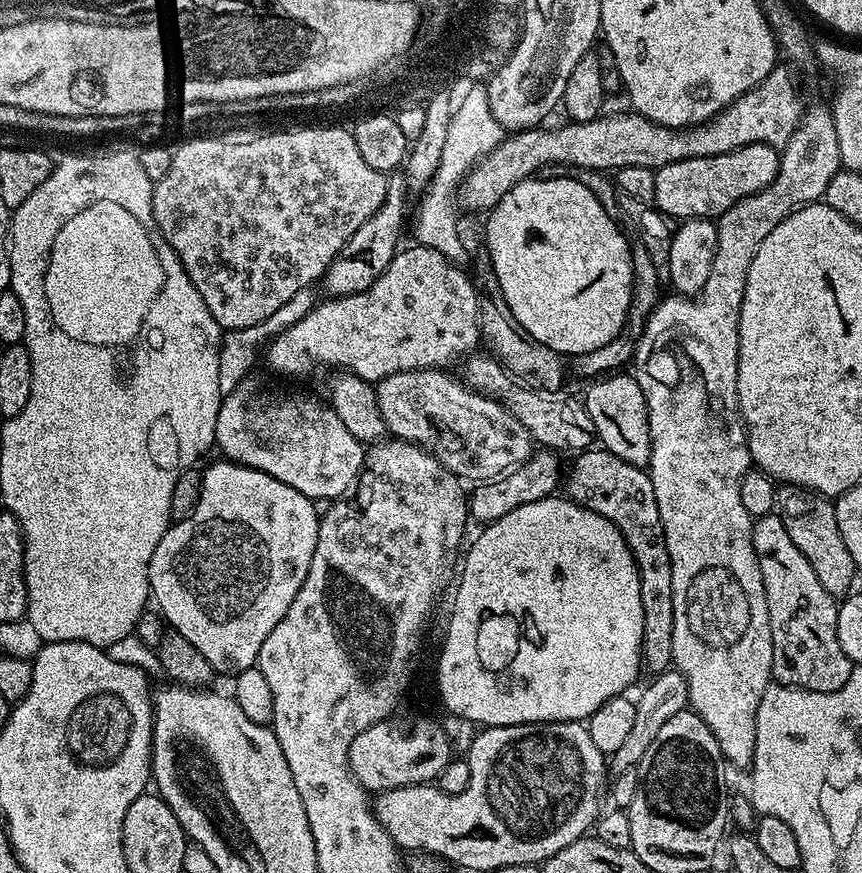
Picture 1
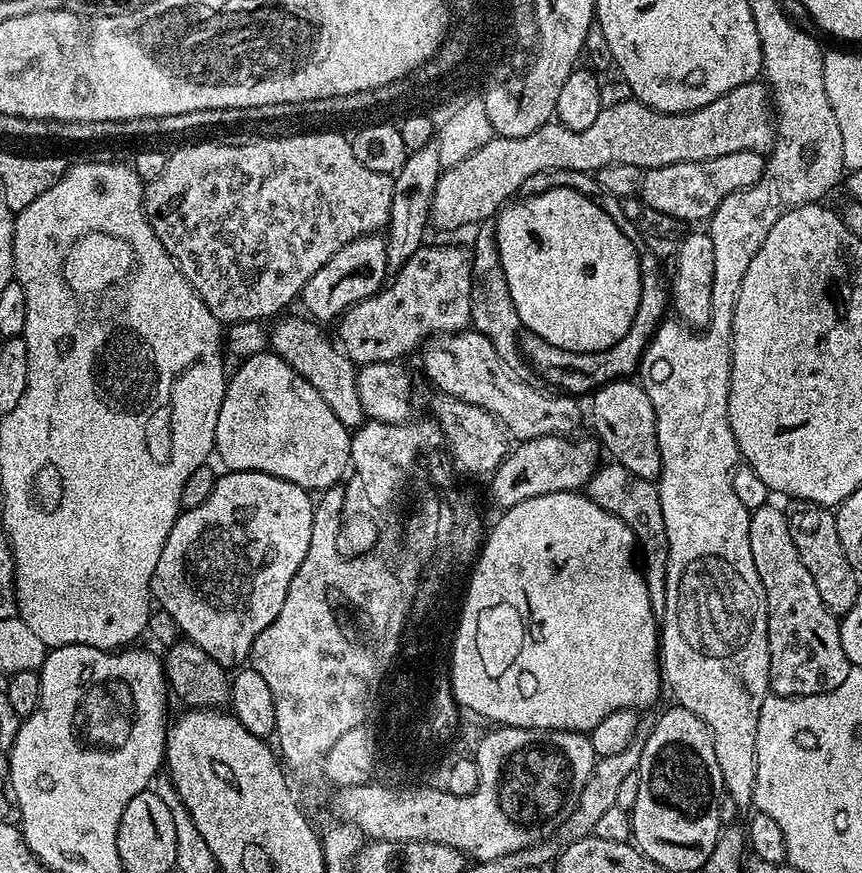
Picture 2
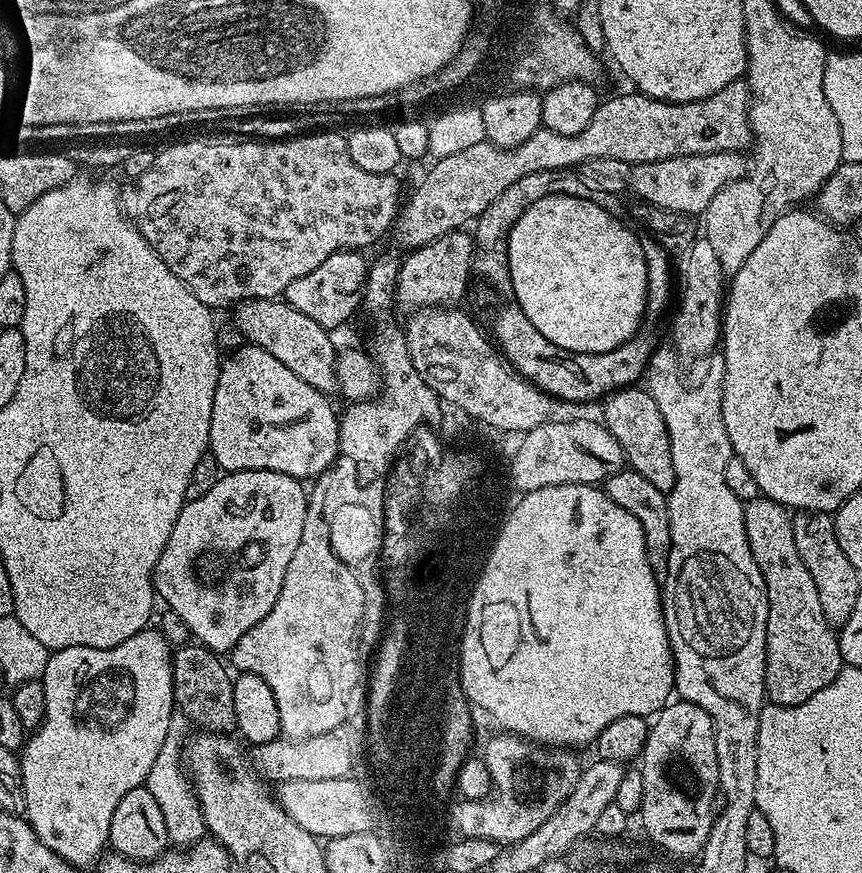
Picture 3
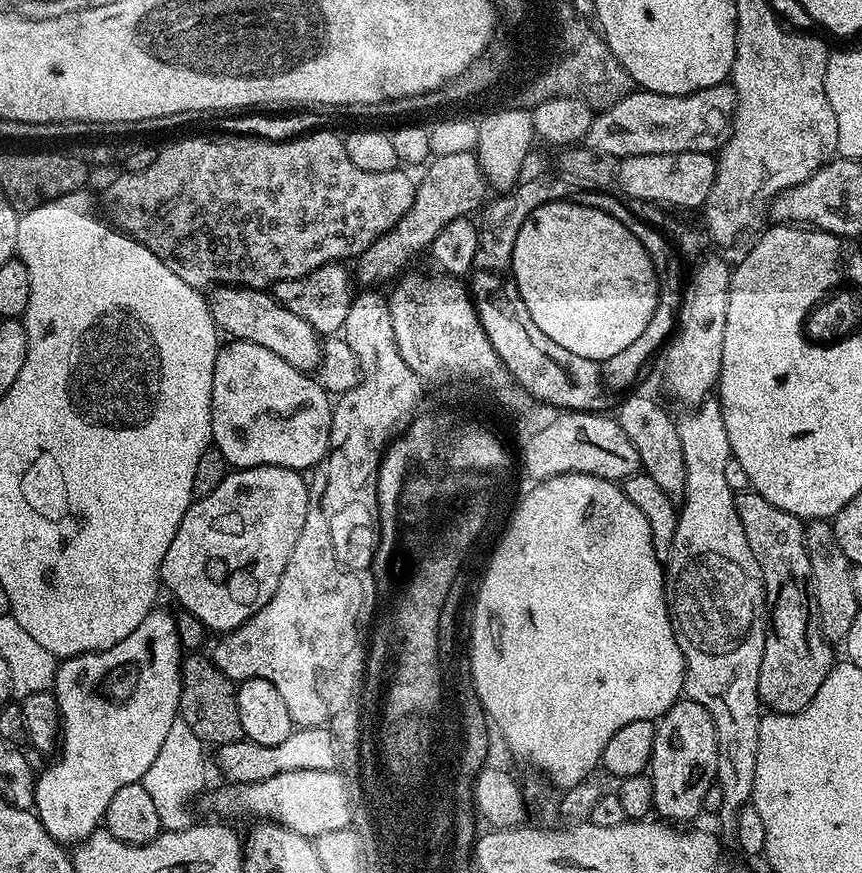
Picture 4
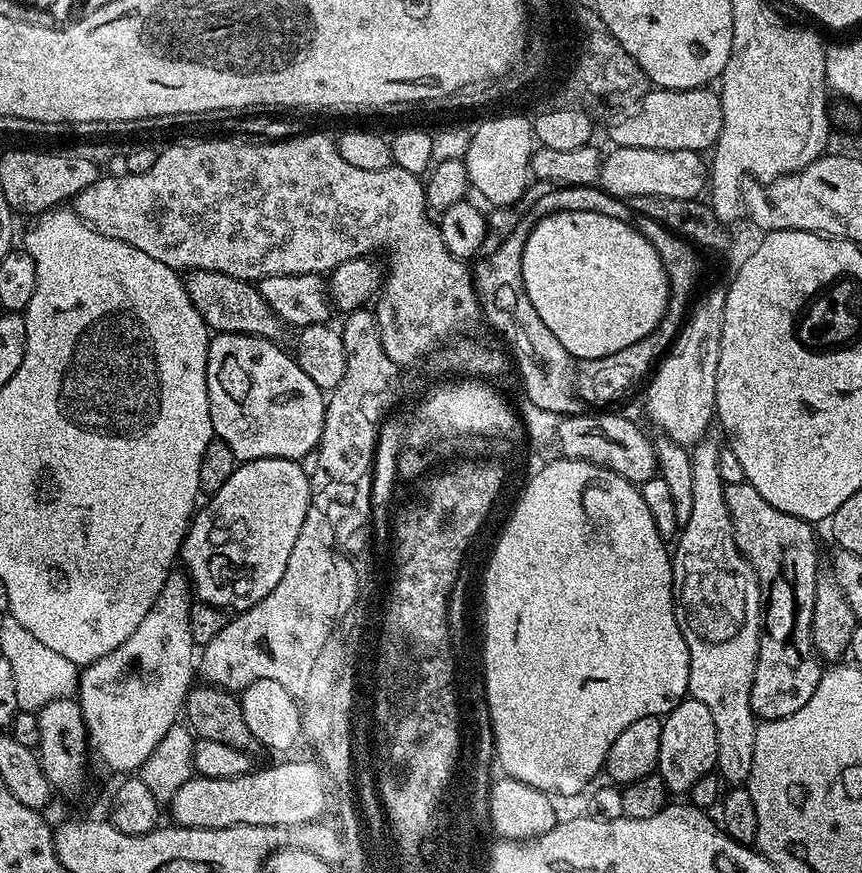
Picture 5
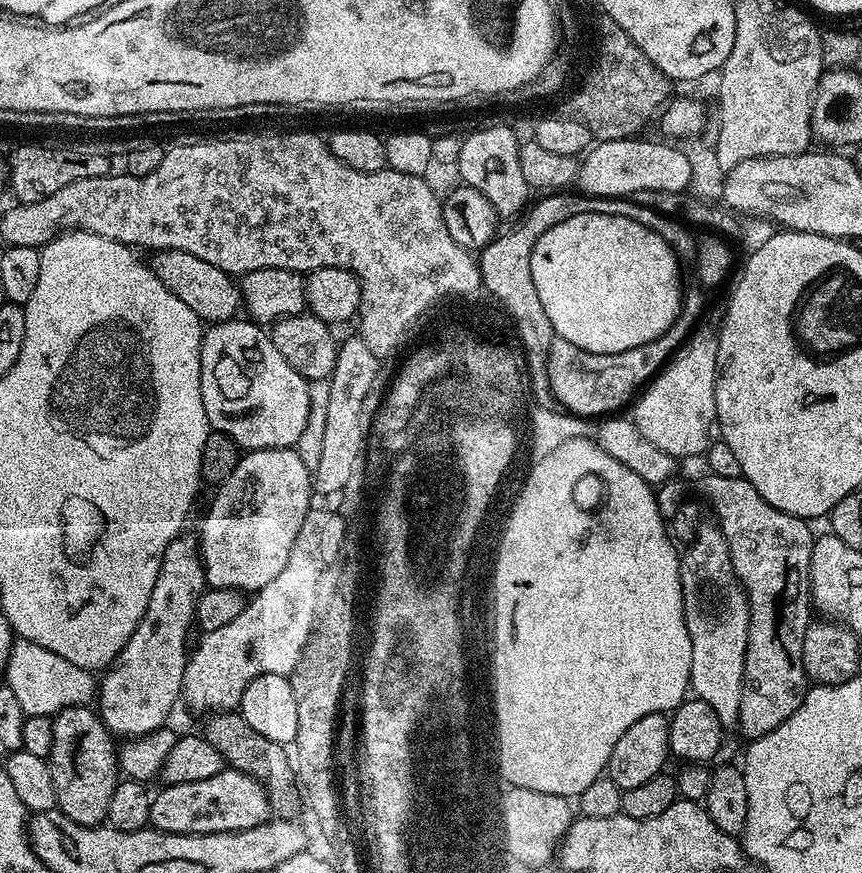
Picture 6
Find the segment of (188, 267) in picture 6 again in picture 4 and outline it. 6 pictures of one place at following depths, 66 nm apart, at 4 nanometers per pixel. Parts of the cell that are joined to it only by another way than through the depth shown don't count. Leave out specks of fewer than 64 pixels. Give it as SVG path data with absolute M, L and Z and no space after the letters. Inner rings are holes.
M222 284L213 287L207 293L206 299L217 329L223 335L225 332L225 337L233 340L249 340L258 346L266 346L266 350L274 350L274 354L278 354L278 358L282 358L282 362L290 362L290 366L294 366L294 370L299 372L312 374L319 369L322 347L320 333L314 330L314 326L310 326L310 322L306 322L304 319L298 318L298 314L286 310L286 306L279 304L271 291L262 288L234 288L230 284Z

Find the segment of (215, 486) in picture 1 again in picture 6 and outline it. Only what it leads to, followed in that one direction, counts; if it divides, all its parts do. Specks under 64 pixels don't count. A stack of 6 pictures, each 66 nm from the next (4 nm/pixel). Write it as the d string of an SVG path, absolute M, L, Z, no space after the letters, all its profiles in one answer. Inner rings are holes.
M263 448L257 452L245 451L240 457L238 466L226 482L215 489L216 497L212 500L212 505L208 508L208 513L204 516L204 522L198 531L198 543L200 546L200 559L204 561L204 579L208 588L222 588L225 590L235 590L245 594L255 594L261 588L265 588L278 574L284 572L286 558L290 558L290 550L294 546L294 538L298 538L298 530L306 518L308 501L311 498L313 489L313 477L302 464L296 448Z

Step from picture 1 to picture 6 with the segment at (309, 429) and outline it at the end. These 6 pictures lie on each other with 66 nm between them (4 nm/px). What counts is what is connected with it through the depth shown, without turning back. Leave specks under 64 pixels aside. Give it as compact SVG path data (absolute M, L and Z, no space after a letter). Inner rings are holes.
M237 318L205 327L200 377L209 425L229 436L241 450L297 447L310 418L310 384L278 354L278 346L261 325Z

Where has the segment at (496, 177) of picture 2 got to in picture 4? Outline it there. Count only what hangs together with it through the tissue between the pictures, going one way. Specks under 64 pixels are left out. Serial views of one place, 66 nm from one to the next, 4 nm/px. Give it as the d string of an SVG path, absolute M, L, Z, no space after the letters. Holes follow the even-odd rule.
M731 83L715 84L706 90L685 96L667 96L643 90L633 90L614 102L611 108L597 111L586 137L587 147L617 158L638 154L682 154L683 152L719 153L732 135L732 119L736 116L736 92ZM475 151L442 154L435 157L423 172L424 177L416 184L416 194L410 210L396 223L395 228L382 234L382 238L375 240L355 261L354 280L361 289L379 289L387 280L395 281L409 267L407 264L418 252L423 248L424 251L431 249L442 226L463 216L471 217L472 211L476 212L485 203L486 181Z

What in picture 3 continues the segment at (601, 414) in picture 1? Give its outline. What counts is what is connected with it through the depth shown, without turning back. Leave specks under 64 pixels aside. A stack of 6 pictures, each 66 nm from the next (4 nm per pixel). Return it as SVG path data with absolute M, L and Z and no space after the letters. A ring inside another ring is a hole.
M624 387L609 395L602 405L602 423L610 430L610 434L614 434L614 438L618 438L618 446L622 446L627 467L642 474L642 478L646 478L646 482L650 482L650 486L654 486L659 492L671 492L676 475L674 458L670 458L670 438L662 410L658 410L658 402L654 402L647 387Z

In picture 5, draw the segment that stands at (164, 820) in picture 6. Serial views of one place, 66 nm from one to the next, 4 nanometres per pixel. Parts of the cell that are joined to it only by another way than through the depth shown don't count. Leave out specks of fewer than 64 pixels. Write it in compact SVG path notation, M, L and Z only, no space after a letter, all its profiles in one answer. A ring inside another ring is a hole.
M315 759L288 760L285 764L274 765L273 768L259 768L234 778L206 778L193 775L192 779L182 782L182 786L178 786L178 790L173 794L170 801L173 816L171 819L183 828L218 828L249 824L291 830L298 824L319 821L325 815L324 807L328 802L330 804L330 788L326 783L324 769Z

